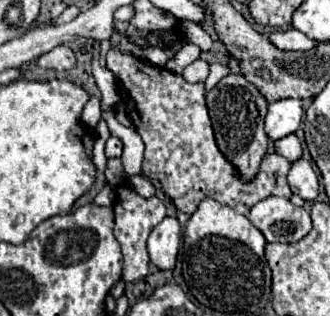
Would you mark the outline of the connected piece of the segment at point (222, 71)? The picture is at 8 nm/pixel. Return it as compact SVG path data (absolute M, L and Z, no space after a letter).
M214 63L214 65L210 65L210 75L208 75L208 79L204 81L204 89L206 89L206 93L222 79L222 77L226 77L230 71L228 71L228 65L222 65L222 63Z

